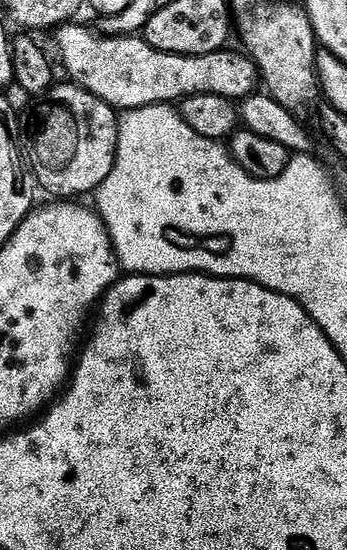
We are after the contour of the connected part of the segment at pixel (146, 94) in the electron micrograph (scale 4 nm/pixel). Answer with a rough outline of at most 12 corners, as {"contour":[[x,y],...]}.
{"contour":[[66,24],[71,83],[119,111],[197,94],[245,100],[245,53],[184,56]]}

